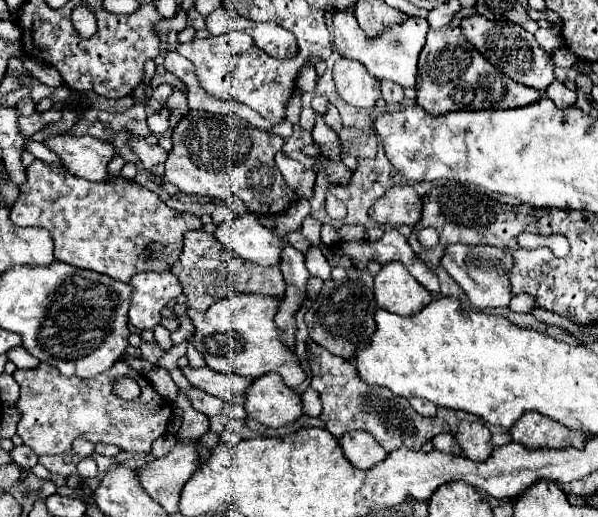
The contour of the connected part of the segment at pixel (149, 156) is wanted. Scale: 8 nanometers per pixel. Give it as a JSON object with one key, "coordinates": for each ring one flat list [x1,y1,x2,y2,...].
{"coordinates":[[130,135,130,143,128,143,128,145,130,145,130,149,138,155,138,159,142,161,144,169,148,171,148,175,162,185,162,179,156,177,152,171,154,171,156,165,160,165,160,163,166,161,168,153,166,153,160,145,150,145,150,143,148,143,144,137,140,137,140,135]]}

